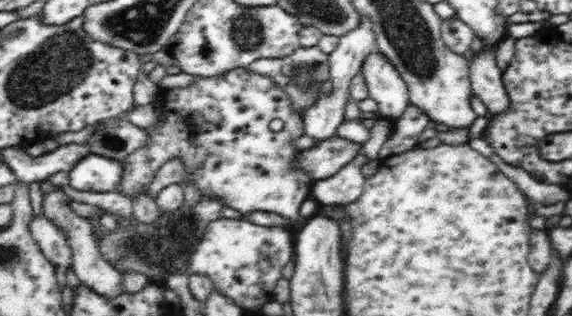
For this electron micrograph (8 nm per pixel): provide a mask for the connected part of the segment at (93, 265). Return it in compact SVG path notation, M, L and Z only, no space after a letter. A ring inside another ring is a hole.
M52 189L51 191L42 194L42 210L43 214L54 224L61 229L61 232L66 238L67 244L72 250L72 268L78 279L84 286L92 288L98 294L107 297L107 299L114 299L120 292L125 290L122 284L120 271L118 271L106 258L100 254L98 250L98 242L96 242L96 235L92 229L92 225L86 218L80 217L68 203L68 196L61 189Z

